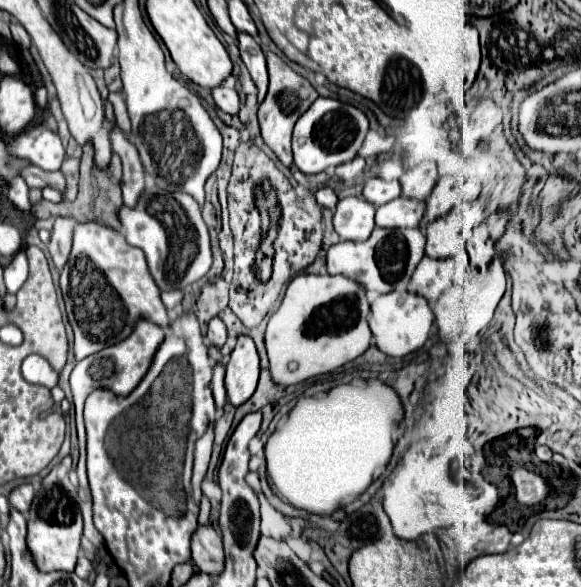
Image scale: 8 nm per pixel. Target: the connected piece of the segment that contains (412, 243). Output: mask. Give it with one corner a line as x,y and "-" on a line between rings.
374,228
368,240
364,242
338,242
328,248
326,270
336,276
350,276
364,290
388,294
394,290
404,290
414,268
424,258
426,236
420,228

